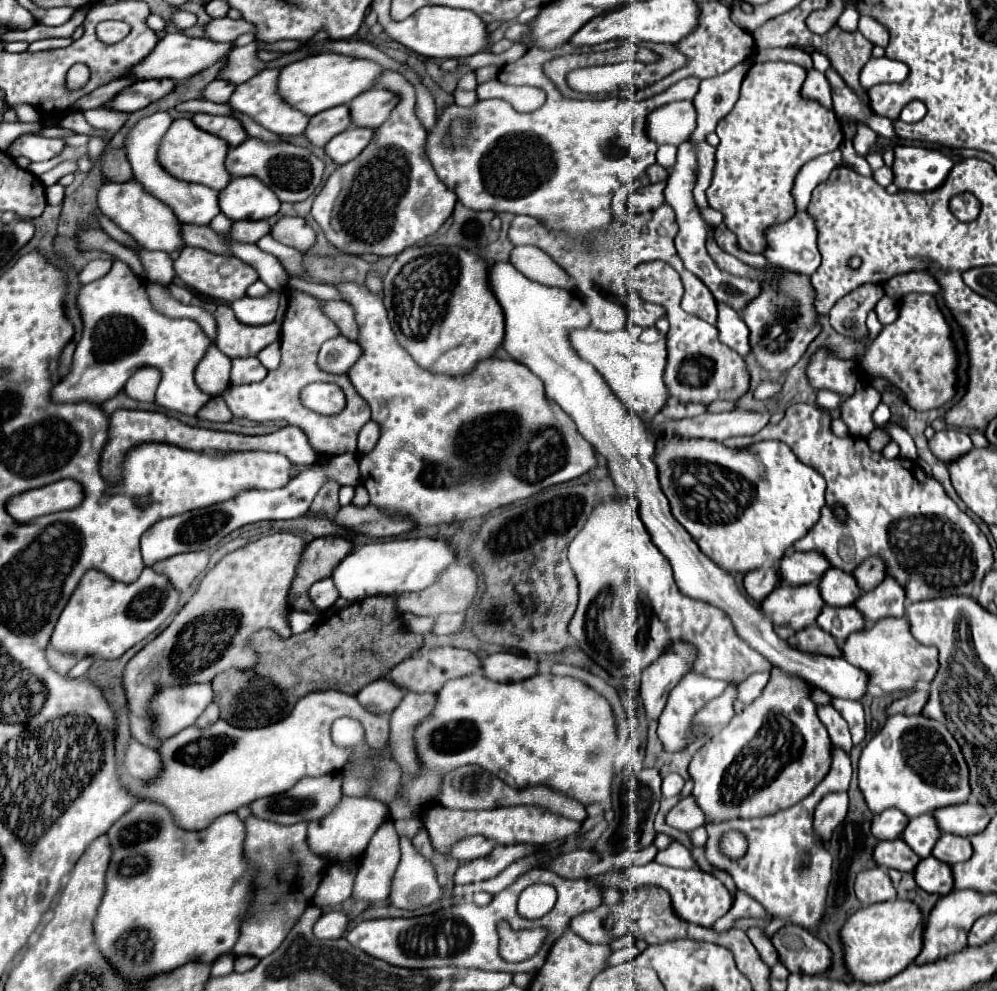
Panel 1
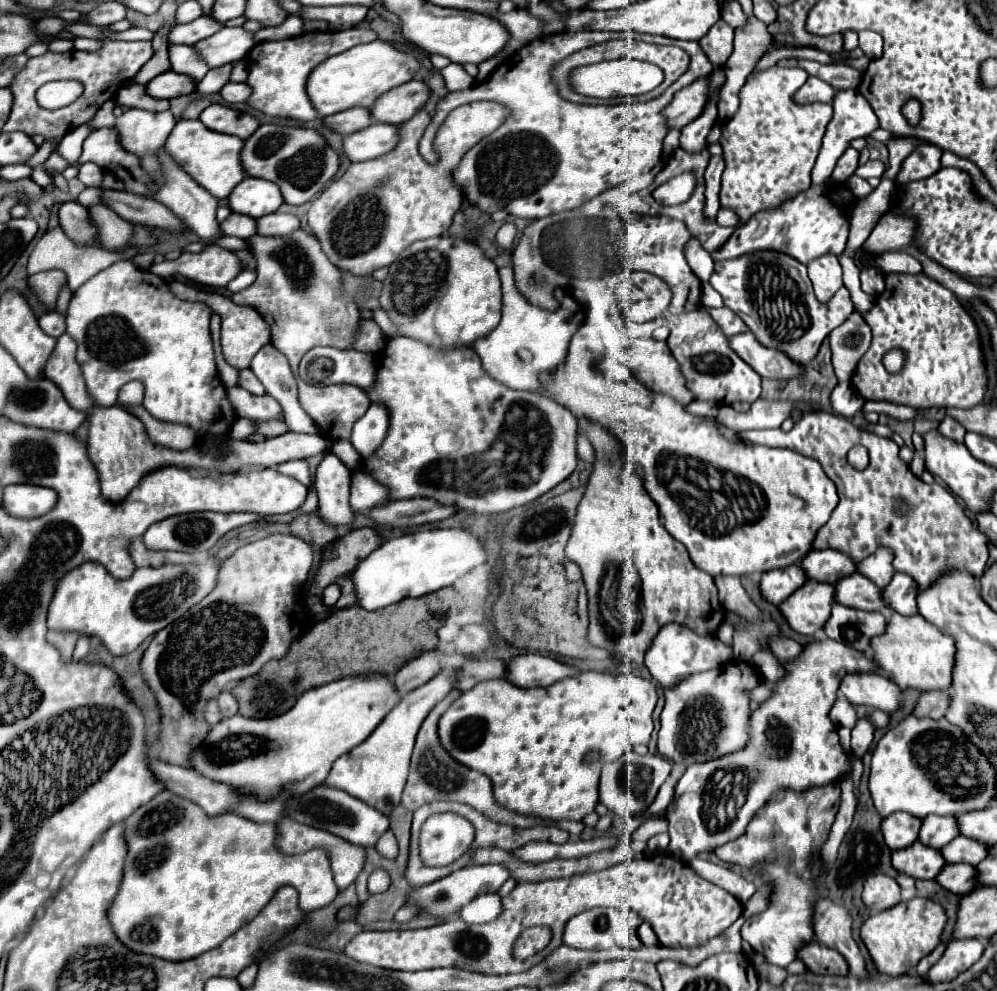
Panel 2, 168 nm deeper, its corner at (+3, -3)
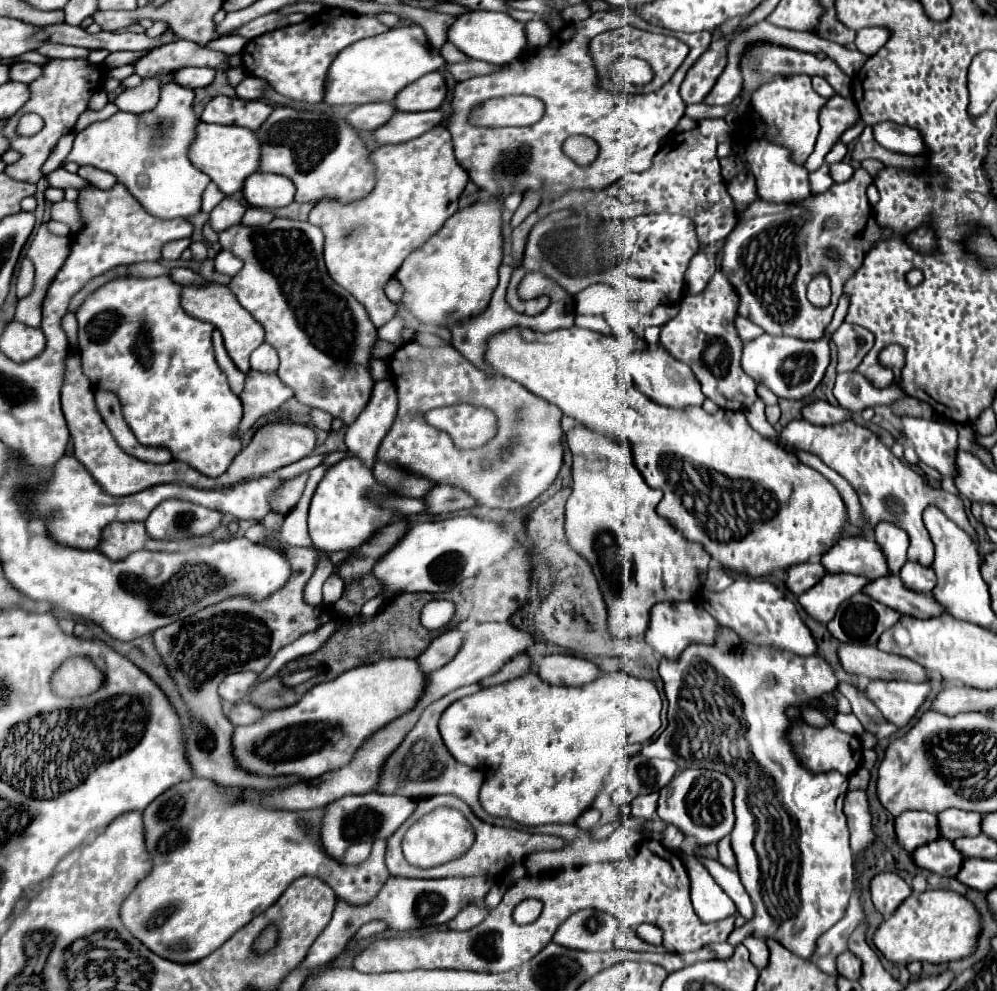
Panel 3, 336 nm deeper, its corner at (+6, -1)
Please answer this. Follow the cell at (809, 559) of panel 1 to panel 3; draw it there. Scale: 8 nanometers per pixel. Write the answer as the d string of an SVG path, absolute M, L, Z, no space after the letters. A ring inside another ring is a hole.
M837 539L835 545L821 557L827 573L851 573L863 575L867 579L877 579L889 575L885 565L885 555L873 539Z

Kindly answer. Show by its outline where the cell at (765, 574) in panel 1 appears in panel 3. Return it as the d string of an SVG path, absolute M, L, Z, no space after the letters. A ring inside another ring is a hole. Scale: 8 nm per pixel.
M803 563L803 565L795 565L787 569L787 577L785 577L785 587L793 593L793 595L801 595L807 589L811 589L815 583L819 583L825 577L825 569L821 567L821 563Z

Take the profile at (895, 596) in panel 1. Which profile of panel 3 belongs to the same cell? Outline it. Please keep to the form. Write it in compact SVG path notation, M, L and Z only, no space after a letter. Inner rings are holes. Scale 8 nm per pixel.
M905 563L899 577L901 577L901 581L907 589L913 589L913 591L919 591L919 593L929 593L935 585L933 569L921 567L919 563Z

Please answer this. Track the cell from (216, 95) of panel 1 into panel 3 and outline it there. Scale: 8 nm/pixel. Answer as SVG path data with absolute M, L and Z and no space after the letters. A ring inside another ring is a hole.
M249 75L249 77L245 77L245 79L239 83L239 87L235 87L235 95L237 95L239 99L247 99L247 101L261 99L265 85L267 85L267 81Z

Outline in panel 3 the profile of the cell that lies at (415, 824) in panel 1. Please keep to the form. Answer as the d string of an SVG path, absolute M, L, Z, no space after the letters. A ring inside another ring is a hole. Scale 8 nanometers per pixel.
M367 793L367 795L345 795L335 799L323 807L323 821L321 833L325 837L325 849L331 857L341 859L345 849L375 839L391 837L397 827L415 811L417 801L401 797L401 795L381 795L381 793Z

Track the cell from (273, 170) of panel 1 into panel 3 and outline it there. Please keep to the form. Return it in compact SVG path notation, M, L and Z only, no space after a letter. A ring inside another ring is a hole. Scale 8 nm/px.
M279 107L257 129L257 139L261 141L259 171L291 179L297 189L295 201L299 203L319 201L323 197L337 197L347 203L365 197L375 185L365 143L339 115Z

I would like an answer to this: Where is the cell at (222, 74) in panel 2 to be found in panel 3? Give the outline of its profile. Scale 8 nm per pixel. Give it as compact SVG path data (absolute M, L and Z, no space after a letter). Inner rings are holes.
M163 83L161 87L163 95L159 99L159 105L143 115L133 115L133 113L125 113L119 111L113 117L105 119L105 121L95 121L89 127L85 127L81 133L77 133L75 141L73 141L73 149L71 153L65 157L63 165L67 163L77 163L77 165L93 165L99 167L103 171L113 173L119 183L123 183L131 195L143 205L147 207L147 211L155 217L161 219L189 219L195 217L197 213L201 213L201 199L203 199L203 191L207 187L207 183L211 181L205 173L201 173L199 169L195 169L187 157L187 149L195 137L195 125L197 125L197 117L193 115L193 89L187 87L179 87L173 83Z

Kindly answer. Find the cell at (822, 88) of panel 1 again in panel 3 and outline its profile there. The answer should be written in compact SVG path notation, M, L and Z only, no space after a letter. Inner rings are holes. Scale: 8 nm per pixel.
M813 77L813 89L815 89L821 97L825 97L825 99L829 99L831 95L835 95L833 87L831 87L823 77Z

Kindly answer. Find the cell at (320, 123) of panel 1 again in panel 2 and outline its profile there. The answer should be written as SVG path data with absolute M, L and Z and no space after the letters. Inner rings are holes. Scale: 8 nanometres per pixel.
M358 107L358 109L346 109L342 113L334 113L330 117L324 119L324 123L338 131L340 135L350 135L350 133L356 133L368 125L374 123L372 119L372 113L370 109L364 109L364 107Z

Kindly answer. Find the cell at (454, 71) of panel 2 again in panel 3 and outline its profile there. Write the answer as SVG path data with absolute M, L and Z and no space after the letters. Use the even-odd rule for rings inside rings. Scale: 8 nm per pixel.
M421 25L399 27L385 31L375 37L367 37L343 49L331 63L325 85L325 103L335 105L359 105L359 101L391 101L397 91L405 85L417 81L421 75L431 71L449 71L455 81L463 81L475 75L487 75L489 71L501 69L499 65L489 65L481 61L469 61L459 65L447 65L445 59L427 45Z

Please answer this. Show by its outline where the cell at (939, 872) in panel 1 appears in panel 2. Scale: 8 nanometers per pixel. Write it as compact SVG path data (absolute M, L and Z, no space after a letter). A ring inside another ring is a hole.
M956 863L956 865L946 865L946 869L938 875L938 883L958 895L968 895L976 887L976 867L966 865L966 863Z

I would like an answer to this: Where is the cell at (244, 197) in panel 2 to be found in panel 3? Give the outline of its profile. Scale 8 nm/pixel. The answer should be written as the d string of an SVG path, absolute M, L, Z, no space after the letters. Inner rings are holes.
M253 173L245 179L243 185L243 197L251 207L261 207L261 209L285 207L293 201L293 195L295 187L283 175Z

